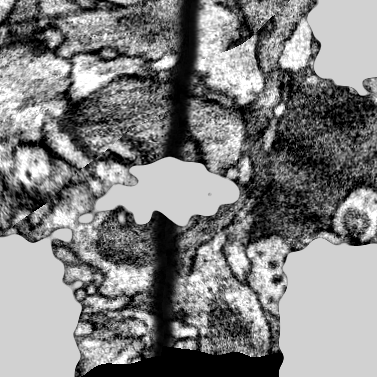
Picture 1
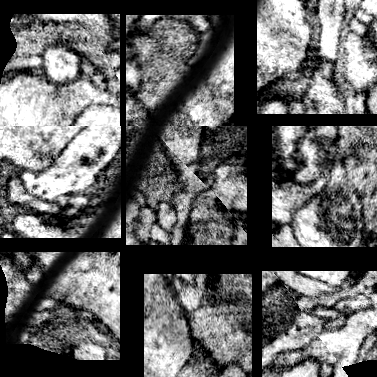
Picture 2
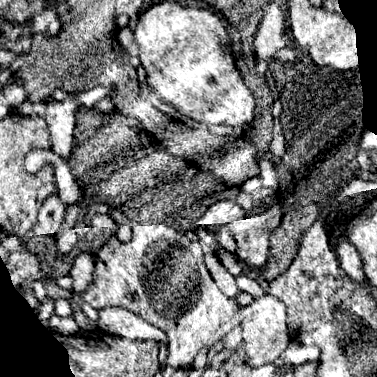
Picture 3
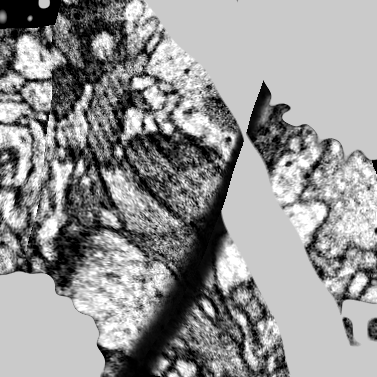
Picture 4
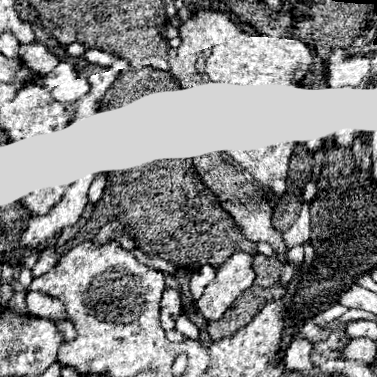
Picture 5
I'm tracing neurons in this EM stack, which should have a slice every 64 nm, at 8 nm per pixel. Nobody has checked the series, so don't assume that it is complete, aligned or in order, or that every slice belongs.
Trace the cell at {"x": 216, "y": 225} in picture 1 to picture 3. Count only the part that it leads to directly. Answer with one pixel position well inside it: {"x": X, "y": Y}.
{"x": 262, "y": 205}

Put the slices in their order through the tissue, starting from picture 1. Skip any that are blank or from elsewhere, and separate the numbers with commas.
1, 3, 5, 4, 2

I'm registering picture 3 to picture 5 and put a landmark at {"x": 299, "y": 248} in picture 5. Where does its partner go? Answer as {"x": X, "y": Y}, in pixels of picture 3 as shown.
{"x": 280, "y": 165}

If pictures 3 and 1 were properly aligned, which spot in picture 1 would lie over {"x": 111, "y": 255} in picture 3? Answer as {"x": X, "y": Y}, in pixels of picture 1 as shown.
{"x": 76, "y": 202}

